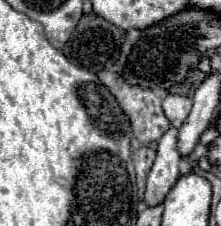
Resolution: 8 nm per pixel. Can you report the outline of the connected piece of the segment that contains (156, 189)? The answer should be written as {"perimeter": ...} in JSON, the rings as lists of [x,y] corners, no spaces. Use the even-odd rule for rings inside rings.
{"perimeter":[[[170,128],[166,136],[162,136],[162,140],[158,142],[156,160],[148,174],[146,192],[144,192],[144,204],[148,208],[162,204],[170,188],[180,178],[180,172],[178,172],[180,154],[176,150],[176,134],[178,134],[178,128]]]}

